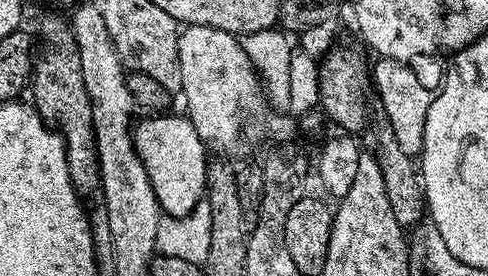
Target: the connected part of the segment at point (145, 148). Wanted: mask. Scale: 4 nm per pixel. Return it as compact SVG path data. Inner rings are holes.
M146 116L133 127L134 146L138 149L150 184L158 197L159 207L173 219L191 214L206 193L206 167L208 147L196 132L189 118Z

